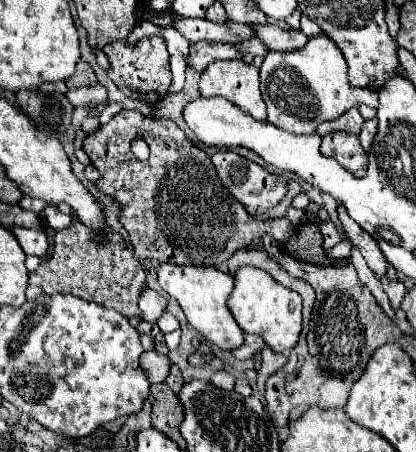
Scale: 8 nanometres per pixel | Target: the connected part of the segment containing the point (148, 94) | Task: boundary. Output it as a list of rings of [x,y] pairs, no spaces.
[[[157,36],[142,38],[133,47],[128,46],[125,40],[118,40],[106,44],[104,52],[110,60],[108,78],[128,98],[142,100],[142,102],[148,102],[148,104],[156,104],[158,100],[168,96],[168,88],[172,86],[172,72],[170,72],[170,62],[168,62],[170,54],[163,38]]]

